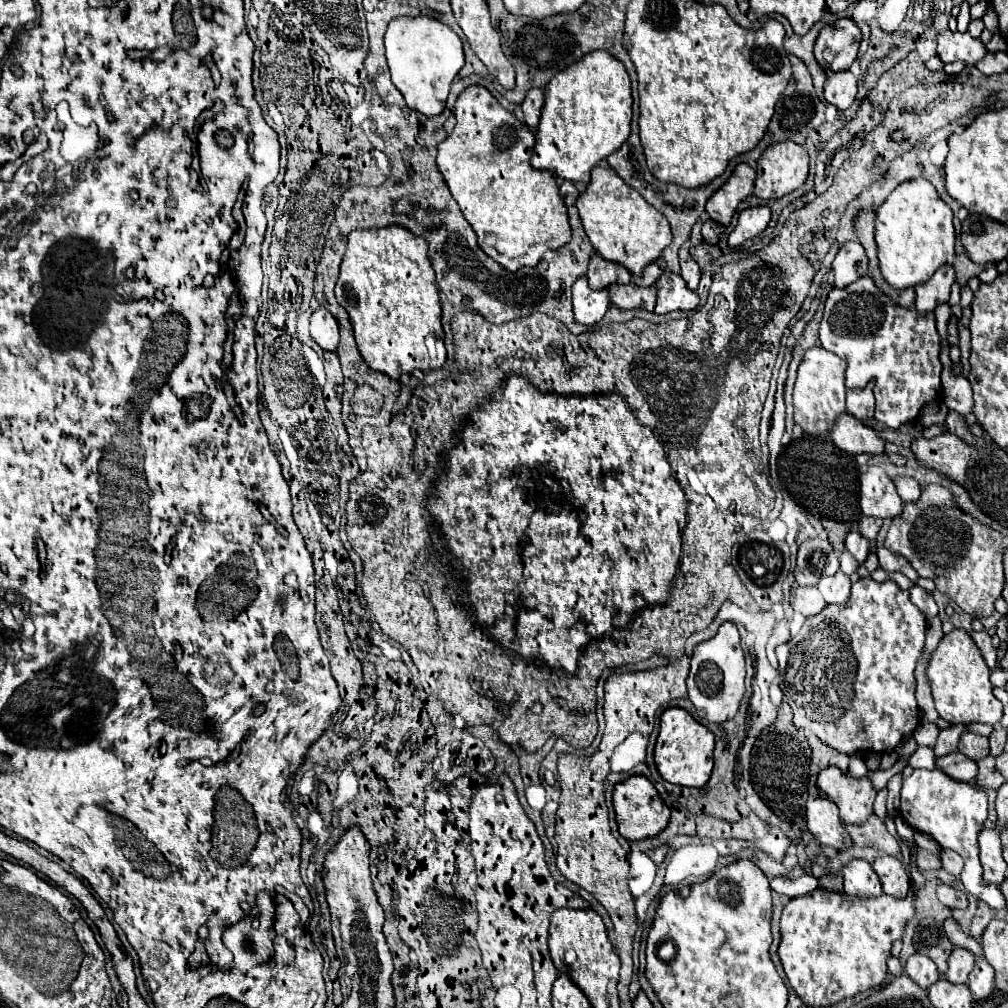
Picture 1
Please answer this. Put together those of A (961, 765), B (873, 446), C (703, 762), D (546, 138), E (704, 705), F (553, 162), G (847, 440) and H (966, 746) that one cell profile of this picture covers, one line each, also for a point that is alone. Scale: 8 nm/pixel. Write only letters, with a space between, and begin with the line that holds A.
A
B G
C
D F
E
H

